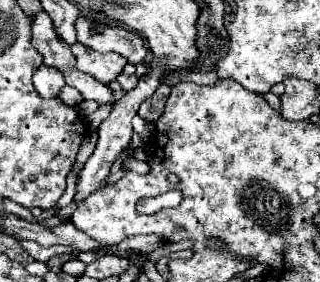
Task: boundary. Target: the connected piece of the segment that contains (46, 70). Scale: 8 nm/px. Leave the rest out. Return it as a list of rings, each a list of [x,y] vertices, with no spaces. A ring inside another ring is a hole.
[[[40,65],[36,71],[34,71],[34,87],[36,91],[40,93],[40,97],[44,99],[50,99],[50,97],[56,97],[60,93],[60,89],[66,85],[62,73],[54,67],[46,67],[46,65]]]

